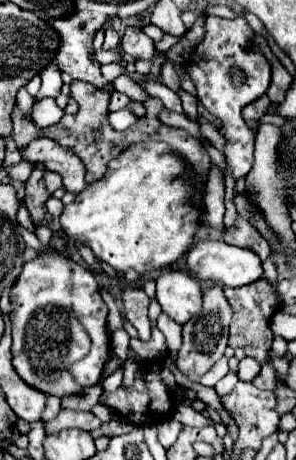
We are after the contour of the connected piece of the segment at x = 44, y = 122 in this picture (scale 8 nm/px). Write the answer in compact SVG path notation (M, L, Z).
M42 97L34 103L32 107L32 119L38 127L50 127L56 125L64 115L64 109L56 105L56 99L52 97Z

